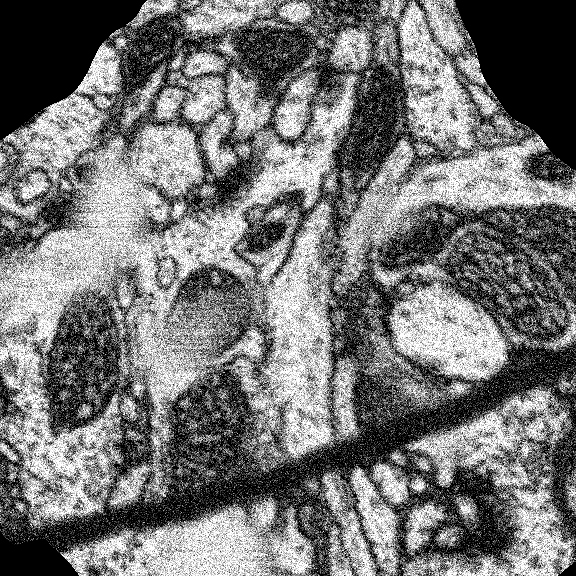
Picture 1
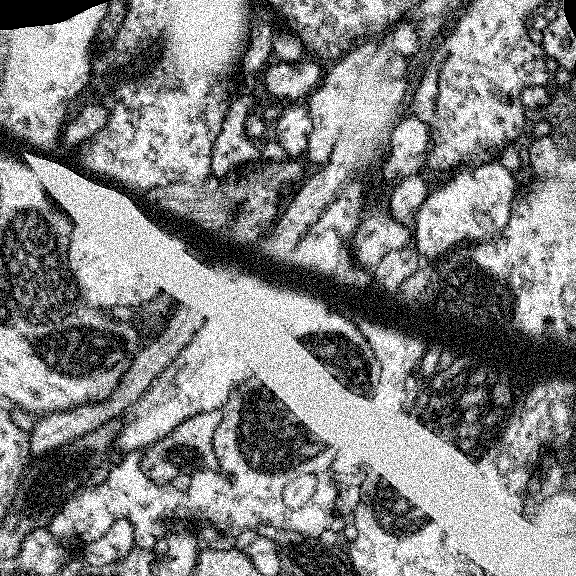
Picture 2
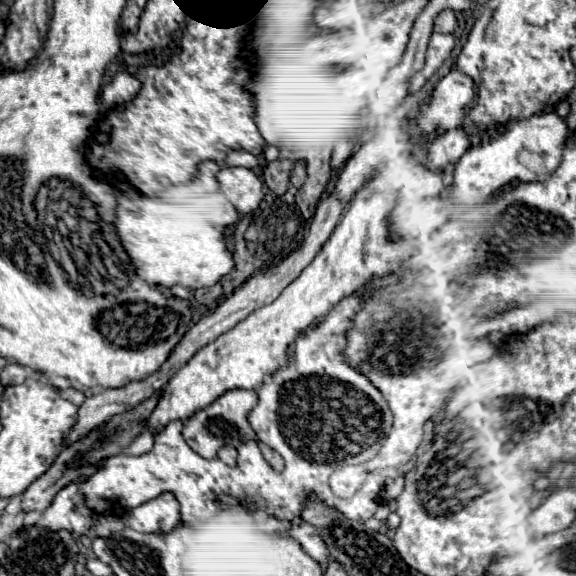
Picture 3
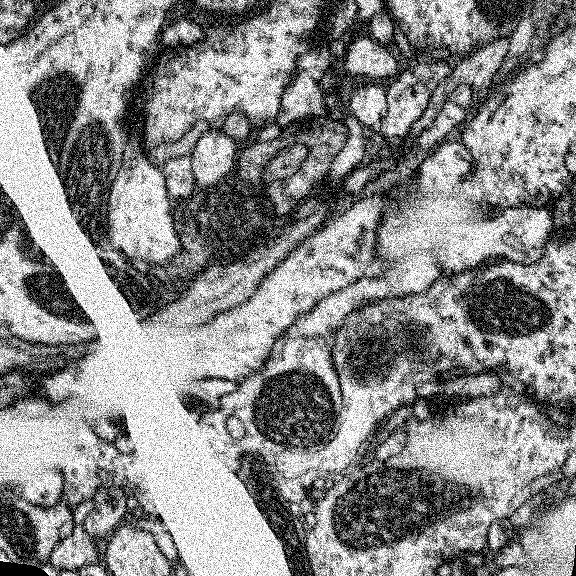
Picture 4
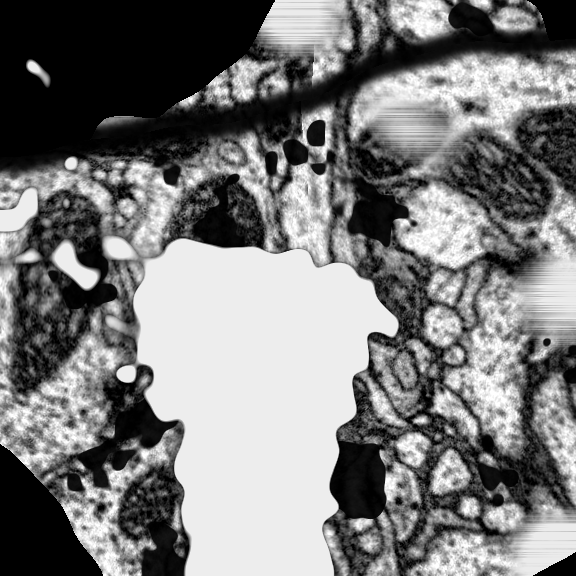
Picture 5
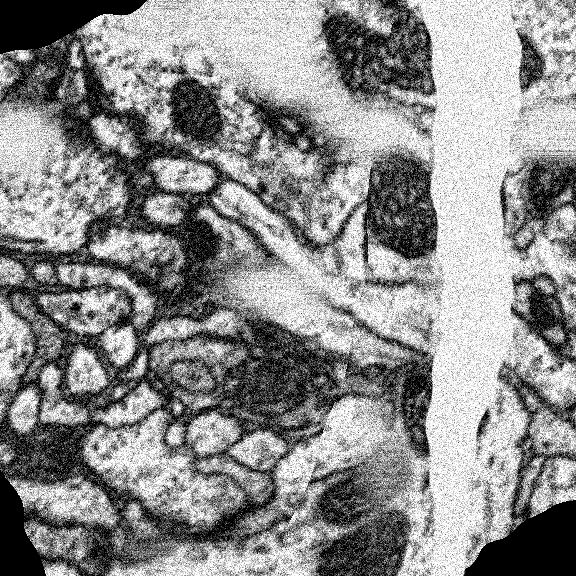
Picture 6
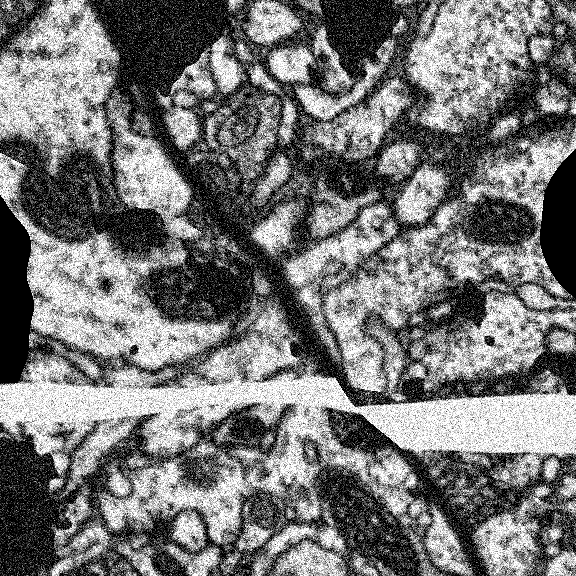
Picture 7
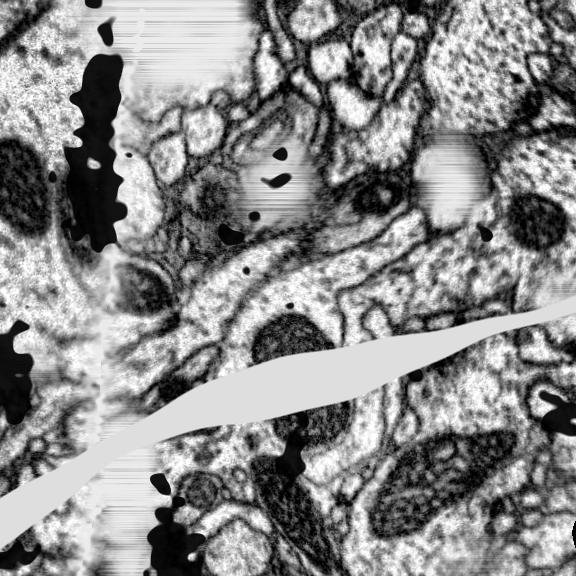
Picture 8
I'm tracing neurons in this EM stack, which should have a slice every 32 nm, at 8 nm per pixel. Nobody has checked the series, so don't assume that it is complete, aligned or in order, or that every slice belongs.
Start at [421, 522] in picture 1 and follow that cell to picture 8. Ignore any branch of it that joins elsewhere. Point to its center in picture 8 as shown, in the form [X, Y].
[314, 17]

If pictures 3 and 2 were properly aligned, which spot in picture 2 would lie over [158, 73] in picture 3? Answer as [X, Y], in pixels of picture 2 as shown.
[136, 92]

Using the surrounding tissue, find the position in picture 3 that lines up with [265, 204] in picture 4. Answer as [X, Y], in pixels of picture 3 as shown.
[297, 212]

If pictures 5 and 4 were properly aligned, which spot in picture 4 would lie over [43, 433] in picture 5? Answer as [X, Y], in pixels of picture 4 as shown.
[515, 448]

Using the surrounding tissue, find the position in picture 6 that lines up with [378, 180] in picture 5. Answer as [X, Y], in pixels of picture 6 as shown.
[402, 392]

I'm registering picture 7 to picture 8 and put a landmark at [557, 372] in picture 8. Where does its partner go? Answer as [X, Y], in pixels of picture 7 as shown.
[569, 316]

